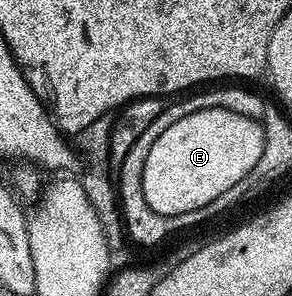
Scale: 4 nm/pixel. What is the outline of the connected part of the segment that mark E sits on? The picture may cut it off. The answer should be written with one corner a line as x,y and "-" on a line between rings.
221,108
199,109
197,113
188,114
179,122
174,122
156,139
147,158
141,163
141,196
147,198
147,206
155,214
164,216
185,216
191,210
207,206
219,194
231,190
259,162
265,152
265,129
258,121
249,116
237,114

